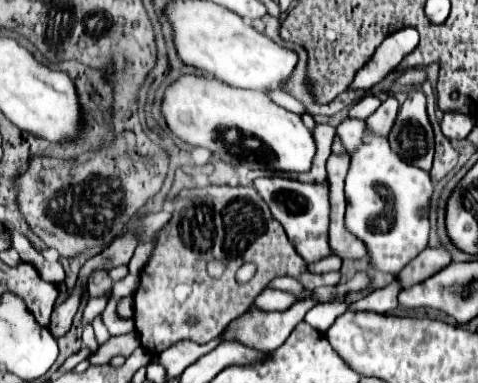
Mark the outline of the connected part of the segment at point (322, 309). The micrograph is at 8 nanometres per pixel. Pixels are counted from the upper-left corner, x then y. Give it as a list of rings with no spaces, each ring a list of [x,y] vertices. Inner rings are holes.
[[[321,303],[317,307],[313,307],[311,311],[307,311],[305,315],[305,323],[309,323],[311,327],[315,327],[317,331],[325,333],[333,323],[335,319],[347,311],[347,303]]]

